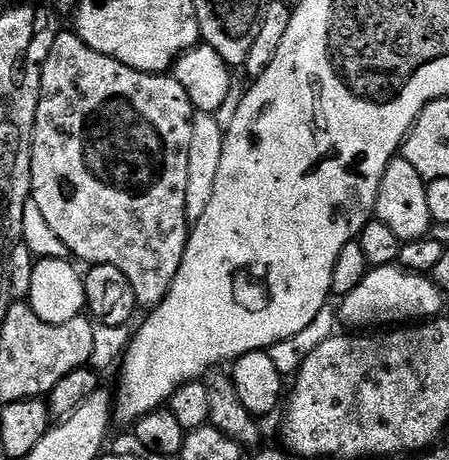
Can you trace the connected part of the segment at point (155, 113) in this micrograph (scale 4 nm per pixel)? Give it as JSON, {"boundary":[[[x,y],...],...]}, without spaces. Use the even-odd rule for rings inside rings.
{"boundary":[[[74,32],[57,33],[54,48],[50,48],[50,56],[46,56],[42,76],[40,77],[40,99],[36,123],[32,129],[32,196],[31,202],[38,204],[46,224],[62,244],[66,244],[69,255],[73,259],[81,258],[92,266],[113,266],[123,272],[126,280],[130,280],[130,288],[134,288],[137,307],[155,308],[166,300],[174,278],[178,276],[178,268],[182,264],[182,256],[186,252],[190,223],[186,216],[186,167],[190,165],[190,132],[192,131],[192,115],[194,107],[190,96],[186,96],[186,88],[178,84],[174,76],[168,74],[147,74],[134,68],[126,68],[118,60],[106,56],[102,52],[94,52]]]}

